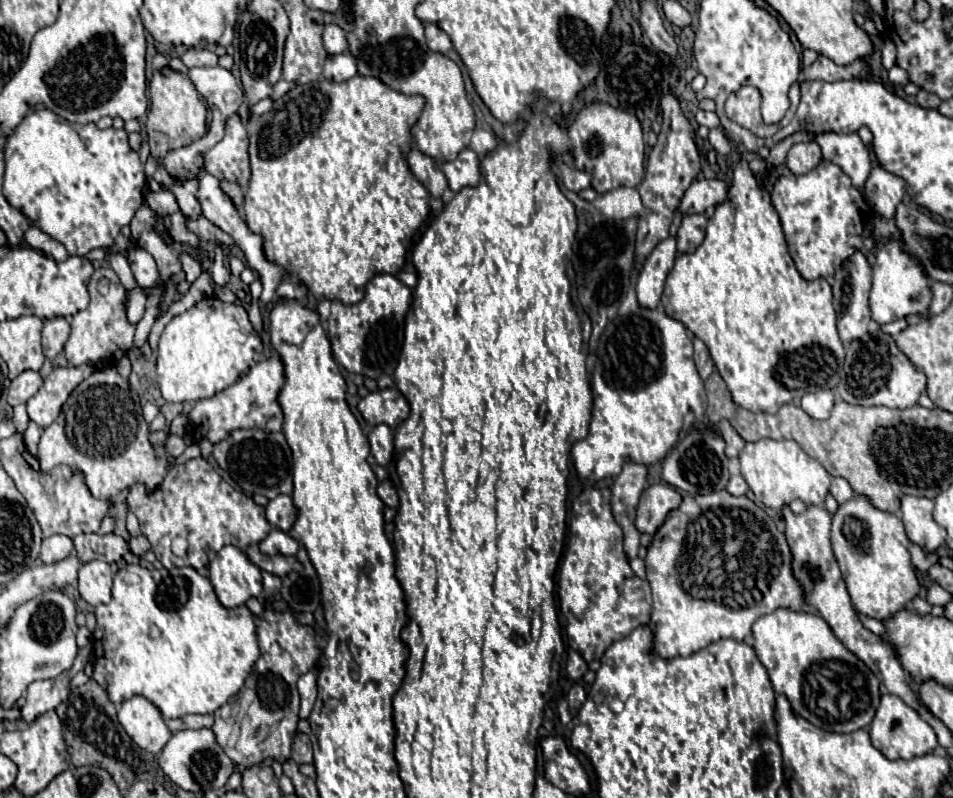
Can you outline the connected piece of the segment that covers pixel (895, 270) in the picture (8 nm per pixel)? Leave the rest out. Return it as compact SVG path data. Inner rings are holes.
M897 240L887 242L875 256L873 262L873 288L869 296L871 316L877 324L887 324L897 318L907 318L917 312L925 312L929 306L929 286L927 276L921 276L921 268L901 252L901 244Z

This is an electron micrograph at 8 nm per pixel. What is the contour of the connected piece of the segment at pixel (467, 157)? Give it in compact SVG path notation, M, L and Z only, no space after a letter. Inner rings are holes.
M465 148L455 160L443 162L441 170L447 176L449 188L455 192L459 192L465 186L477 186L477 182L479 182L479 156L471 148Z

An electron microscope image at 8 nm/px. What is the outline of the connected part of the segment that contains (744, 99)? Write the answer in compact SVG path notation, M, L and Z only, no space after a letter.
M743 86L733 92L725 102L725 114L729 120L761 136L761 112L759 112L759 90L753 86Z

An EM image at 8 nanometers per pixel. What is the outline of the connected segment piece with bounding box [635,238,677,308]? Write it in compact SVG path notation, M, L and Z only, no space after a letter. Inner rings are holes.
M667 238L661 240L655 250L647 256L647 260L643 262L641 274L637 278L635 284L635 292L637 292L637 300L643 308L657 308L663 288L665 288L665 280L669 276L669 272L673 270L673 262L675 262L675 238Z

